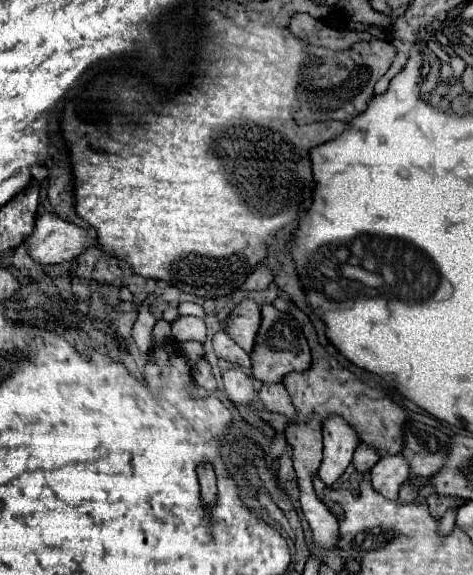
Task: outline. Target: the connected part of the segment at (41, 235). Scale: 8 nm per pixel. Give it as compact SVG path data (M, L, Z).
M45 213L39 215L35 221L35 229L31 233L31 237L27 237L29 243L29 253L35 261L39 263L63 263L63 261L71 261L77 259L79 255L83 255L89 247L97 247L97 239L89 237L87 231L75 223L67 223L63 219L59 219L57 215Z

